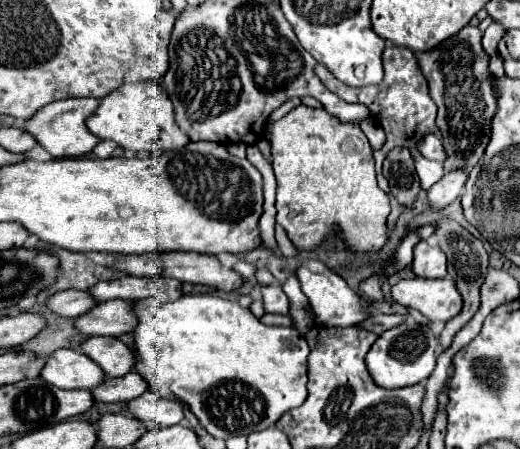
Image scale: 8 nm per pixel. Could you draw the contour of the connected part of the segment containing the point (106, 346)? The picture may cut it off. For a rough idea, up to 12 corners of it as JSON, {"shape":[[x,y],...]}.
{"shape":[[90,337],[80,351],[108,377],[134,367],[132,351],[116,337]]}

